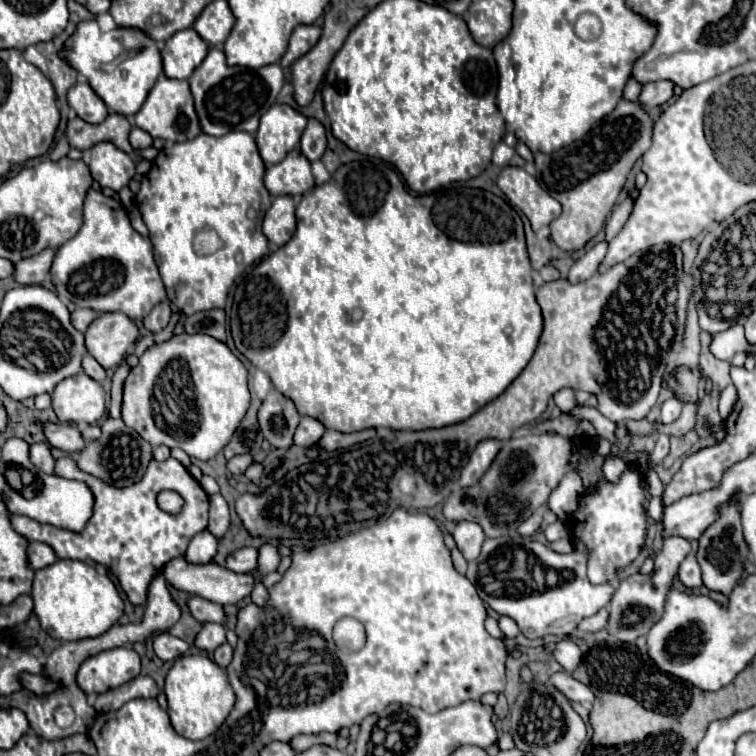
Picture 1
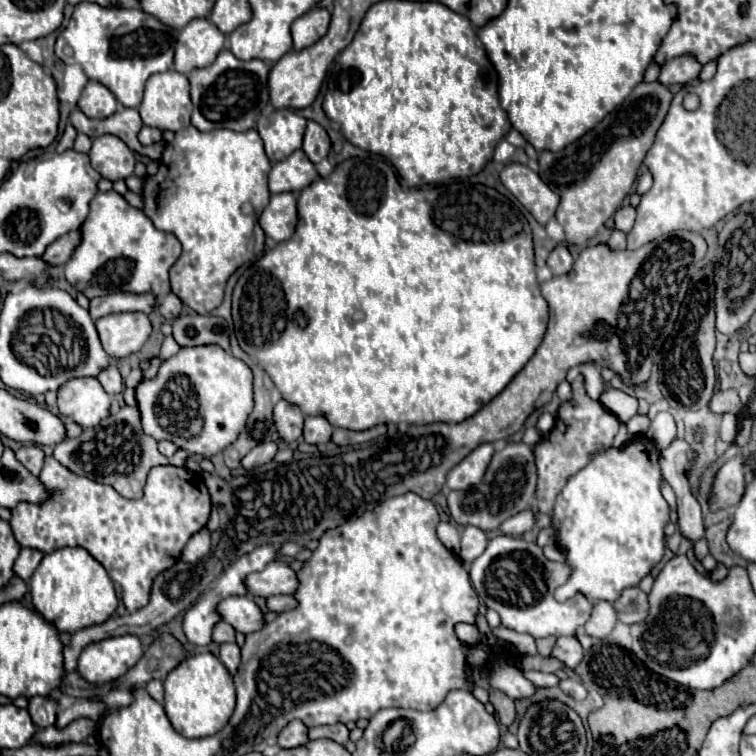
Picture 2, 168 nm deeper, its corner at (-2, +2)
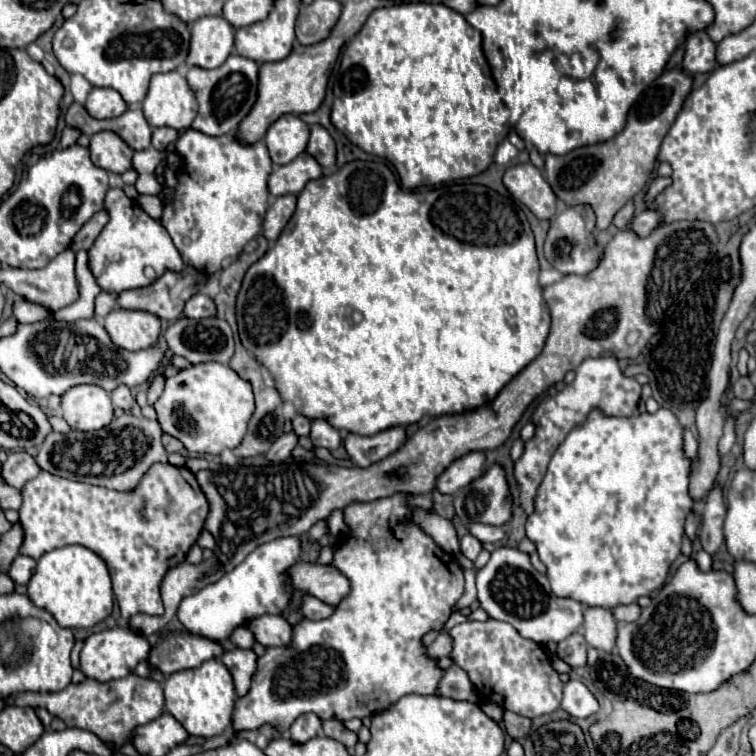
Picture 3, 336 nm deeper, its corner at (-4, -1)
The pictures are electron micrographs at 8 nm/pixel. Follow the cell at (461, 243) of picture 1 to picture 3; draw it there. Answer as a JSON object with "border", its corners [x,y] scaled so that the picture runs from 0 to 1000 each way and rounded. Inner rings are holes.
{"border":[[[466,213],[439,231],[405,242],[399,255],[394,255],[392,279],[362,327],[357,327],[352,337],[325,358],[312,409],[317,451],[325,464],[331,464],[365,499],[370,525],[386,530],[394,546],[407,554],[431,554],[439,565],[474,575],[495,575],[524,562],[542,562],[561,549],[611,546],[648,533],[659,517],[717,464],[728,438],[728,411],[717,396],[717,380],[712,374],[706,311],[693,279],[677,261],[614,239],[598,239],[563,255],[532,253],[513,218],[497,213]],[[410,377],[415,377],[415,403],[405,398],[405,393],[410,393]],[[410,409],[415,409],[415,419],[405,419]],[[495,504],[500,504],[500,515],[495,515]],[[495,530],[500,530],[500,536],[495,536]]]}

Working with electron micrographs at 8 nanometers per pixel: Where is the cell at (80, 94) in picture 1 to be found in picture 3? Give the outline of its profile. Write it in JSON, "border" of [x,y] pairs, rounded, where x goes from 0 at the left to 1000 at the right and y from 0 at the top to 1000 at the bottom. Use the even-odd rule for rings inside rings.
{"border":[[[122,115],[111,142],[127,157],[159,155],[169,144],[167,134],[153,118],[138,118],[138,115]]]}

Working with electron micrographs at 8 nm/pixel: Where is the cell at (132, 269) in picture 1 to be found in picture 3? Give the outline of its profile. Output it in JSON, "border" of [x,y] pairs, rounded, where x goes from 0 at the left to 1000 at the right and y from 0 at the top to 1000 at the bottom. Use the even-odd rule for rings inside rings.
{"border":[[[146,250],[140,255],[138,276],[146,282],[146,292],[119,327],[119,356],[130,372],[130,377],[138,385],[167,385],[167,382],[183,382],[198,377],[196,366],[190,364],[190,353],[198,351],[206,358],[206,366],[212,366],[220,356],[241,358],[243,348],[230,327],[225,311],[220,308],[217,298],[206,290],[201,290],[180,266],[169,263],[161,250]]]}

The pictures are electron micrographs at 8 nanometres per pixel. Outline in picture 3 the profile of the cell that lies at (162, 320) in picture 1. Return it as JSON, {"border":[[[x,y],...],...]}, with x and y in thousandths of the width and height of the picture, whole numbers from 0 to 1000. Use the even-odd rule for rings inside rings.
{"border":[[[262,388],[257,390],[246,406],[243,406],[243,419],[254,419],[254,422],[267,422],[267,419],[283,419],[286,417],[286,403],[283,403],[283,396],[270,390],[270,388]]]}

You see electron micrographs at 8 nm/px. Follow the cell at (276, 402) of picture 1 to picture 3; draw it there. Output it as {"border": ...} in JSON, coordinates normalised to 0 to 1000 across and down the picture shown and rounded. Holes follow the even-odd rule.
{"border":[[[392,549],[389,554],[386,554],[386,562],[389,562],[389,573],[392,575],[407,575],[410,573],[410,554],[407,552],[402,552],[402,549]]]}

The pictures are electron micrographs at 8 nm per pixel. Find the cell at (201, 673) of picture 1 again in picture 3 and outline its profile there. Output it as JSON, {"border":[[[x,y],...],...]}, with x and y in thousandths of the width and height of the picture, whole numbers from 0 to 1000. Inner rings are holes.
{"border":[[[278,872],[270,874],[265,882],[228,890],[217,901],[217,922],[222,943],[230,946],[251,972],[283,975],[296,970],[296,964],[307,954],[312,914],[299,880],[294,880],[294,874],[288,872]]]}

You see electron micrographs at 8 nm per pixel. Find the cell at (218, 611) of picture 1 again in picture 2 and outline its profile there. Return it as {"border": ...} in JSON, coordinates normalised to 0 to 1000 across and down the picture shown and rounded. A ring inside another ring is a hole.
{"border":[[[302,788],[288,796],[288,812],[315,836],[336,836],[347,831],[347,810],[331,788]]]}

